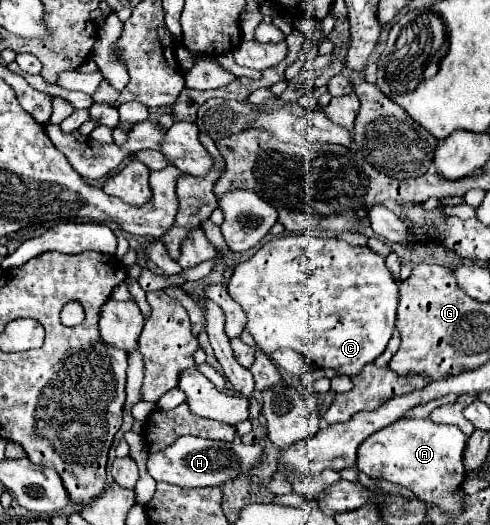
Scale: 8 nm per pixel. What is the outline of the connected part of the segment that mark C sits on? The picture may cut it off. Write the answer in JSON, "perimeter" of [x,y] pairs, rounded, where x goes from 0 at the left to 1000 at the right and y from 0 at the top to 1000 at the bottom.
{"perimeter":[[[592,448],[592,451],[571,451],[571,455],[555,455],[547,459],[514,493],[490,501],[465,543],[461,554],[469,558],[469,566],[494,585],[494,592],[502,596],[506,611],[502,611],[502,630],[518,642],[522,657],[531,669],[539,669],[543,676],[555,676],[563,665],[584,661],[584,665],[600,665],[608,669],[633,695],[641,699],[673,699],[694,707],[698,714],[731,714],[739,707],[739,699],[747,691],[759,691],[771,676],[780,676],[780,669],[792,657],[792,646],[804,630],[804,615],[808,615],[808,581],[812,581],[812,539],[800,531],[800,520],[788,512],[784,505],[784,490],[759,482],[751,470],[718,470],[706,459],[694,455],[653,455],[653,451],[637,451],[637,448]]]}

